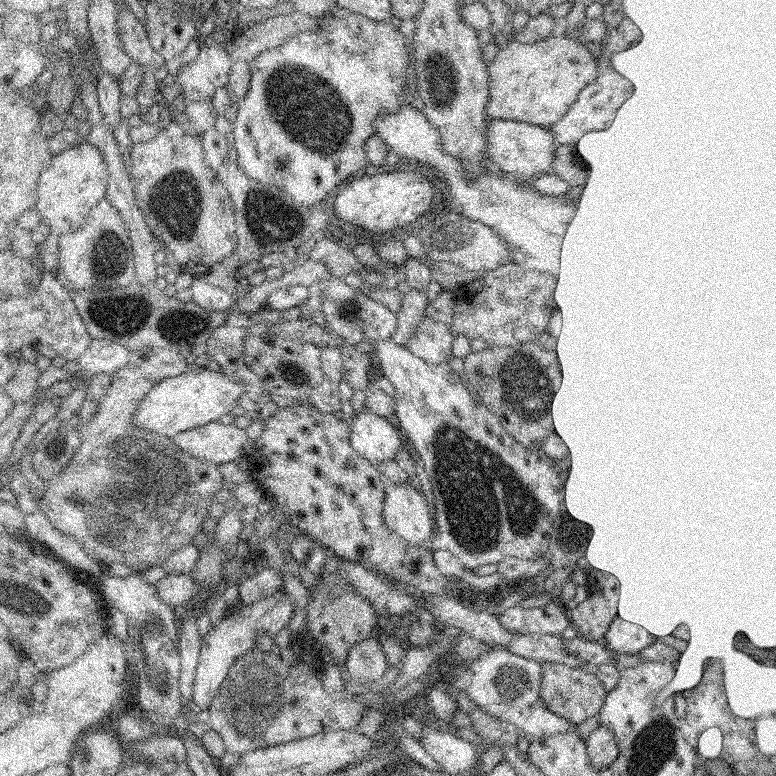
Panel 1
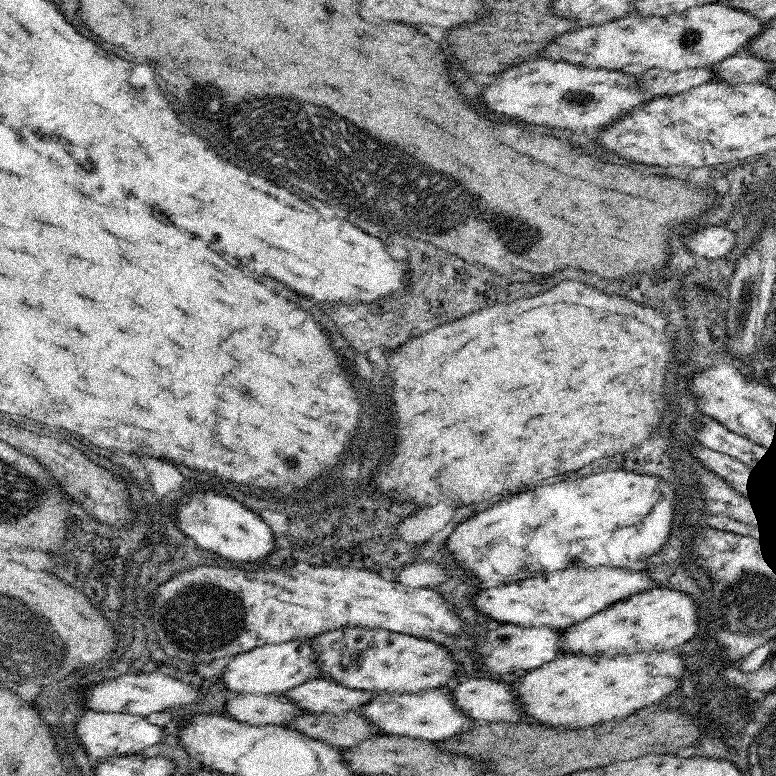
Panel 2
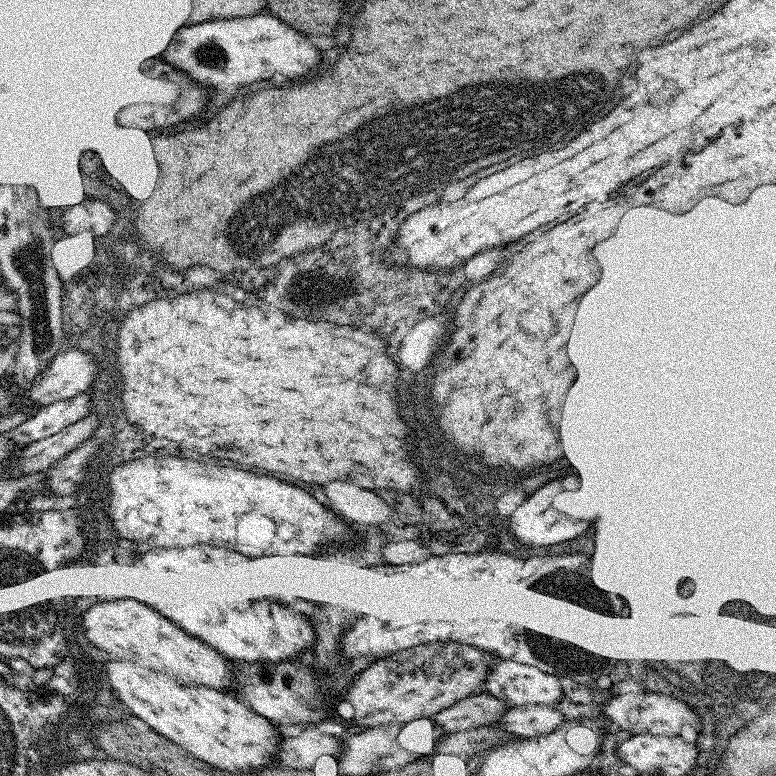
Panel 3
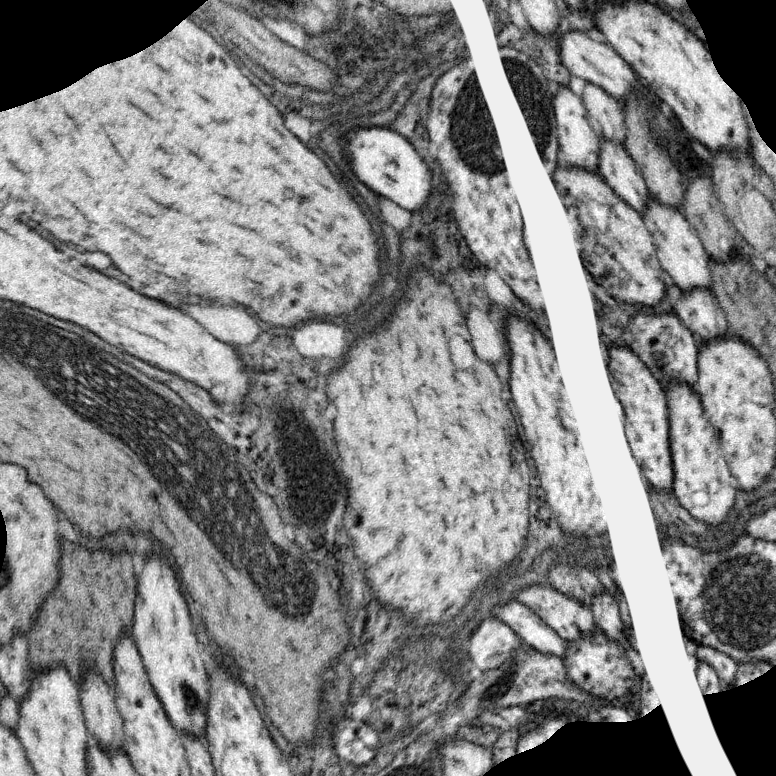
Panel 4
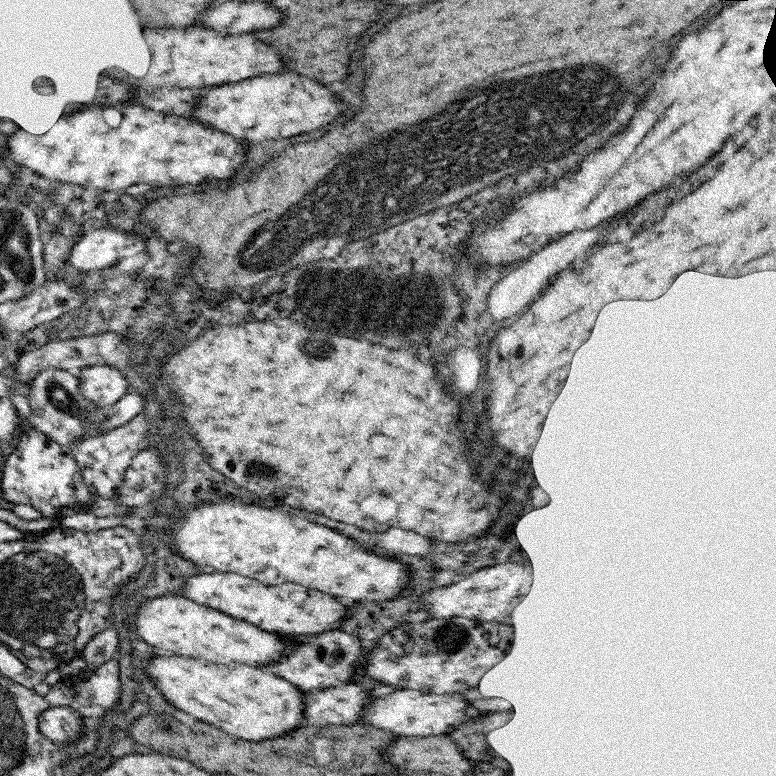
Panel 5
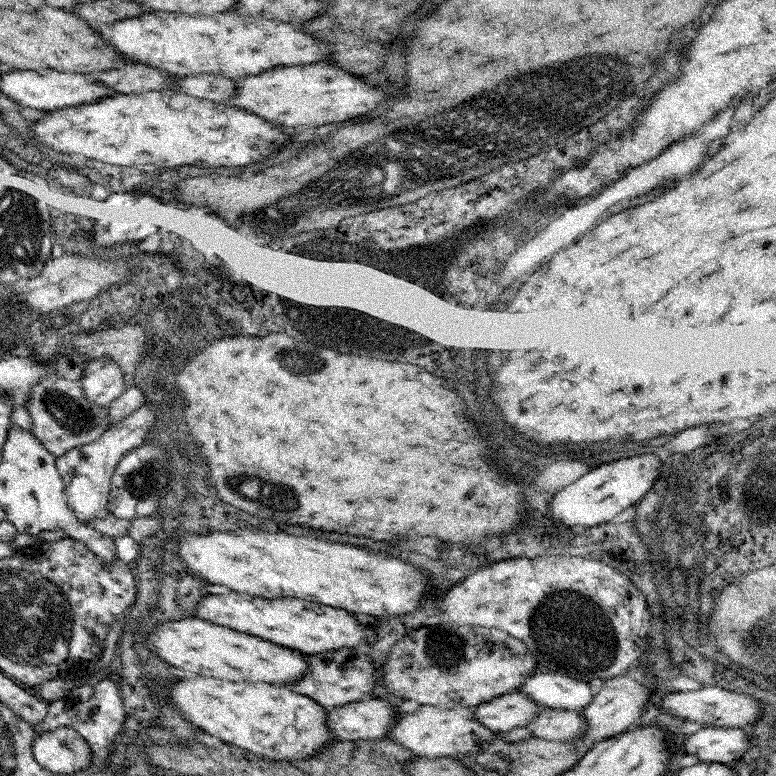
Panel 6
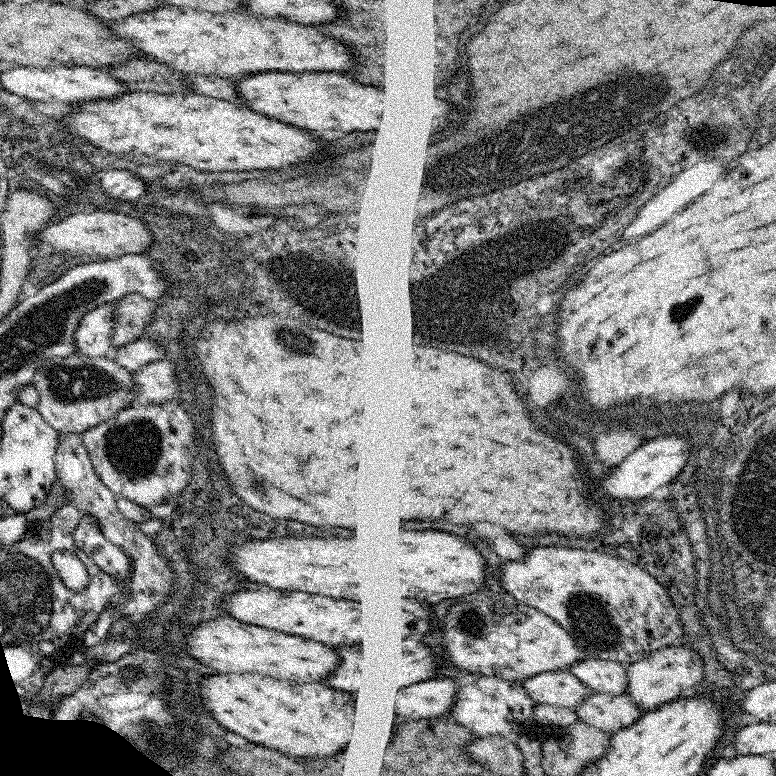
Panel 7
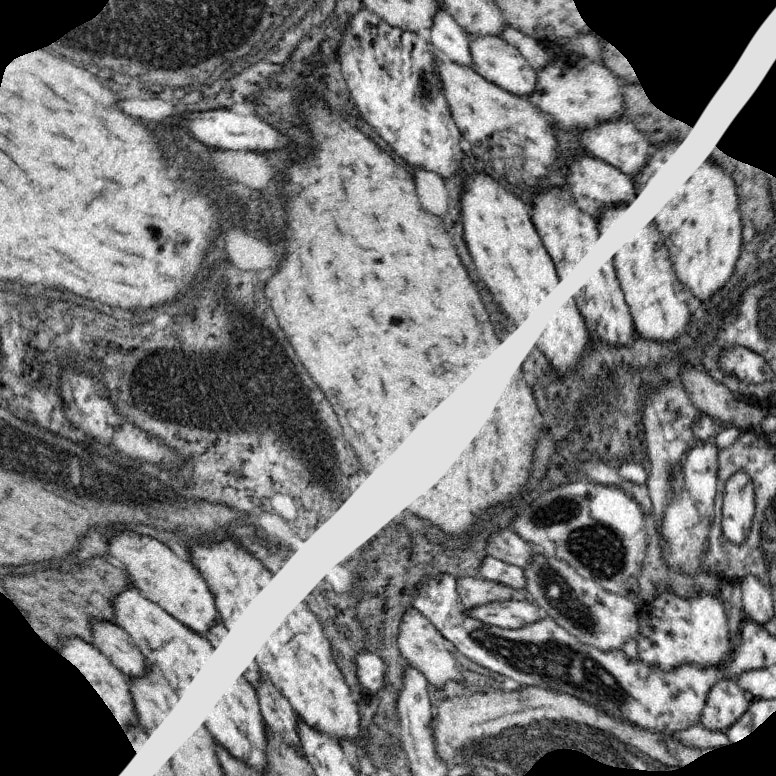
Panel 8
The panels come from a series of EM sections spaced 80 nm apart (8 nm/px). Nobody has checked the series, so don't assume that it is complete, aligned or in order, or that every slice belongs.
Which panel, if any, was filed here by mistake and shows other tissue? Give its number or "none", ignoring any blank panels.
1

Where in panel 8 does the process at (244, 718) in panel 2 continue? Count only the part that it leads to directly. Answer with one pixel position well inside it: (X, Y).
(477, 13)

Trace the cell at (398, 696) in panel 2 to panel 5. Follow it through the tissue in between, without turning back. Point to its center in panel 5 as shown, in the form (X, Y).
(411, 714)

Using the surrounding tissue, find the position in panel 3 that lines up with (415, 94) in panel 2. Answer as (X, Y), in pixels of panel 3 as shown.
(364, 62)

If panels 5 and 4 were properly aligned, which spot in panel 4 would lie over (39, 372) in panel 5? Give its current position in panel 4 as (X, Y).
(490, 702)

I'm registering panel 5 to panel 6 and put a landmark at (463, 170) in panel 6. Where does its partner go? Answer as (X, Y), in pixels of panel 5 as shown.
(457, 182)

